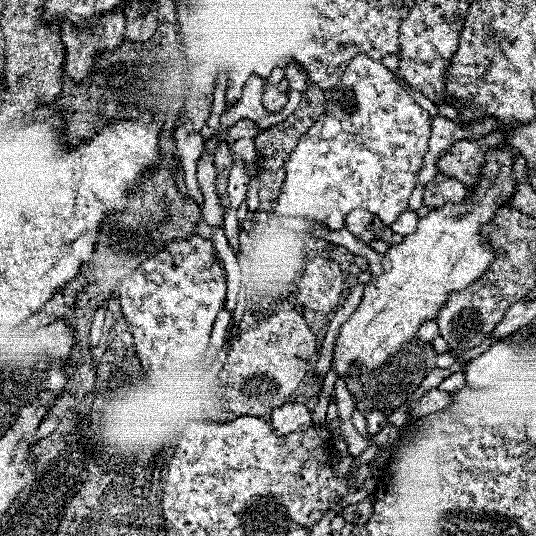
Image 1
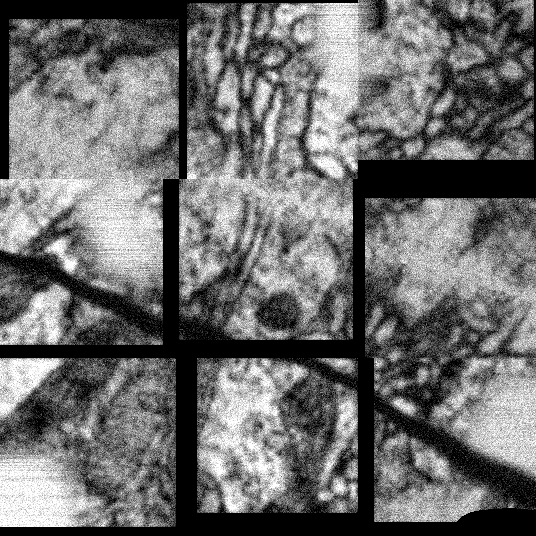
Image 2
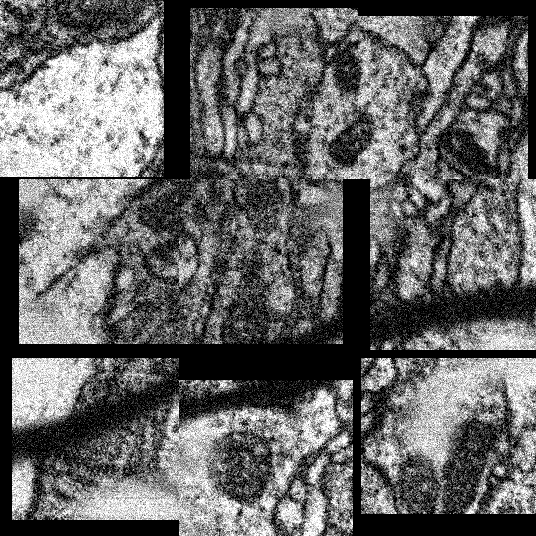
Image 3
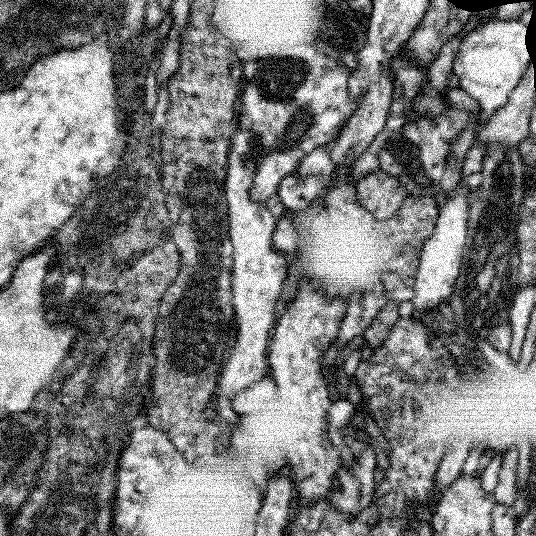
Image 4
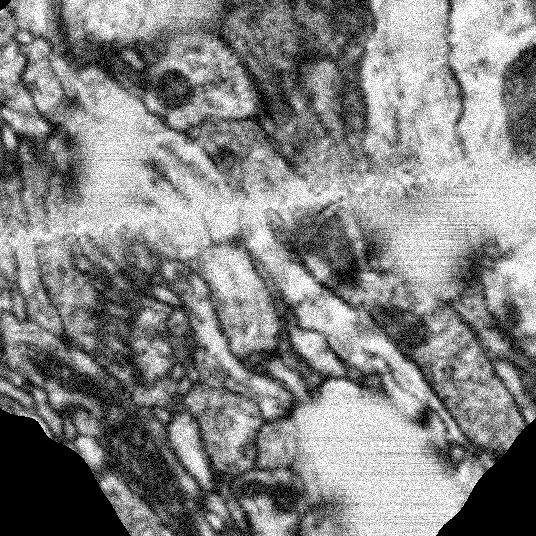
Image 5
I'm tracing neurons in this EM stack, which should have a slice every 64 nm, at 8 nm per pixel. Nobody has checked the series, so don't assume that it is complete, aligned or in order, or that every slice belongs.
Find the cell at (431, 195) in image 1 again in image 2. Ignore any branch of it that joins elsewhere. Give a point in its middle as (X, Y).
(465, 121)

